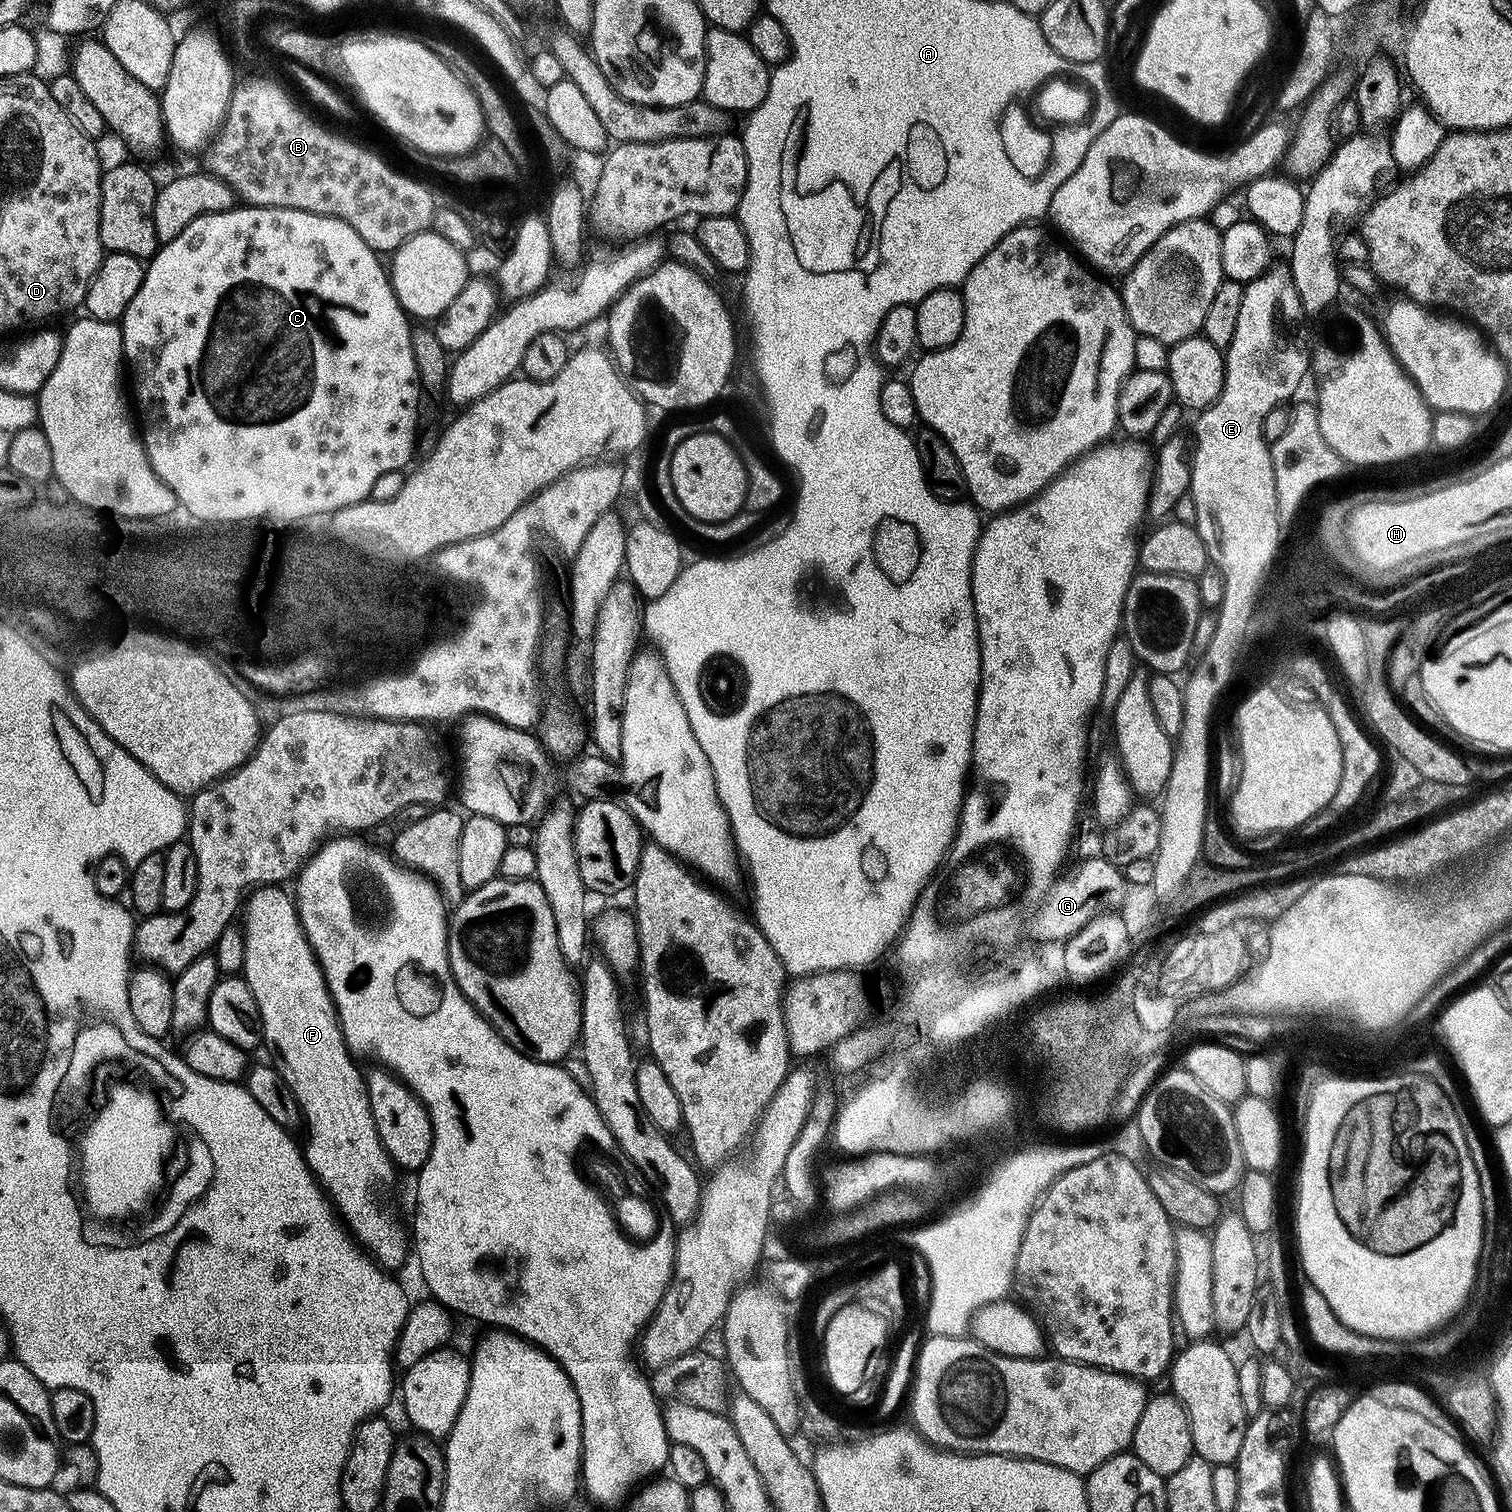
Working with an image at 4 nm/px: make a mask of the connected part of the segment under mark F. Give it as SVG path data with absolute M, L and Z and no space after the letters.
M261 886L247 897L246 903L242 908L242 916L244 912L244 924L242 923L242 935L244 938L244 967L242 975L244 981L250 986L250 990L254 994L254 1002L258 1002L258 1010L262 1018L262 1026L264 1027L264 1040L272 1043L272 1056L274 1067L280 1076L286 1082L286 1086L294 1094L297 1104L300 1105L300 1115L302 1117L303 1127L308 1127L308 1141L303 1141L302 1151L304 1153L304 1161L308 1163L308 1168L316 1178L316 1183L324 1189L329 1200L332 1201L333 1209L338 1213L339 1219L346 1225L347 1231L353 1240L364 1249L367 1255L371 1256L381 1268L385 1270L396 1270L404 1259L410 1256L410 1236L400 1225L400 1220L380 1201L380 1195L391 1186L396 1180L398 1169L393 1164L392 1159L388 1156L388 1151L382 1146L380 1135L376 1129L374 1122L374 1114L370 1110L370 1102L368 1101L368 1085L366 1076L363 1071L356 1069L357 1061L354 1059L353 1053L348 1051L348 1043L344 1041L344 1035L340 1029L340 1020L336 1017L336 1007L332 1001L330 990L324 981L324 972L320 969L320 963L316 961L316 955L312 953L312 947L308 945L308 940L304 937L304 928L300 924L300 916L296 913L296 901L291 895L288 896L283 892L280 886Z

